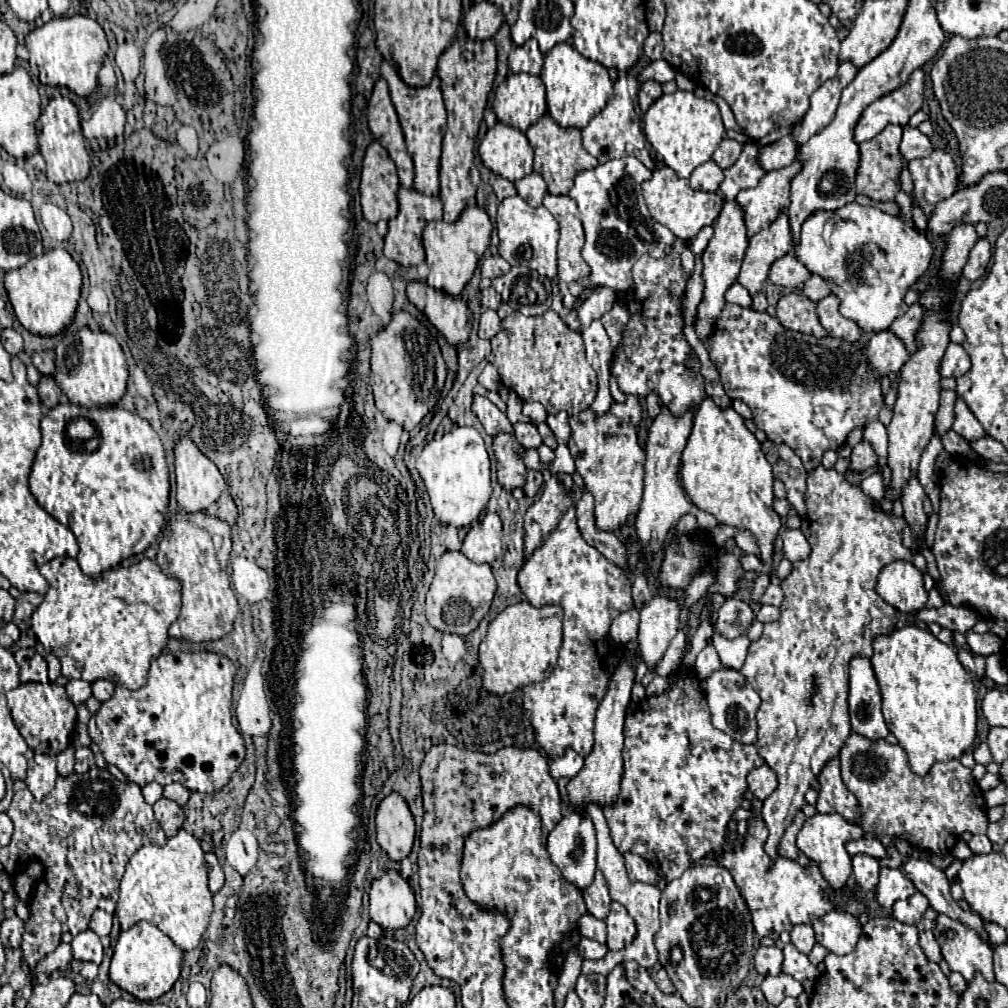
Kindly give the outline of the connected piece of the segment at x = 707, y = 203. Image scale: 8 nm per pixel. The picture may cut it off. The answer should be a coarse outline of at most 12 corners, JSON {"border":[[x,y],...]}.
{"border":[[668,166],[642,184],[652,218],[690,240],[722,210]]}

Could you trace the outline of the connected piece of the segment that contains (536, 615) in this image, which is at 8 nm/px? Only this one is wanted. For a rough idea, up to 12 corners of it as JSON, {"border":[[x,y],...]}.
{"border":[[518,602],[480,644],[482,688],[542,682],[562,644],[562,608]]}

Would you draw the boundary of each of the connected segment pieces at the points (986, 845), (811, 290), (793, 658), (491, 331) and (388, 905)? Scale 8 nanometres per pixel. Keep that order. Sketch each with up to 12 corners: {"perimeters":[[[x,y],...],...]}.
{"perimeters":[[[974,834],[968,846],[974,854],[992,850],[988,836]],[[814,274],[802,284],[812,302],[830,294],[826,280]],[[808,476],[812,552],[740,674],[760,694],[770,860],[850,736],[848,662],[896,610],[902,518]],[[482,310],[480,338],[494,338],[502,326],[494,310]],[[394,870],[372,882],[370,918],[406,928],[416,912],[410,884]]]}

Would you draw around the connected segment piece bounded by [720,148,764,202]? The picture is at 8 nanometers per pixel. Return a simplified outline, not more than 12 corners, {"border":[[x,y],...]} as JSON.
{"border":[[744,148],[724,170],[724,202],[756,188],[764,170],[758,148]]}

